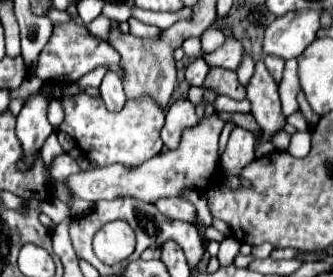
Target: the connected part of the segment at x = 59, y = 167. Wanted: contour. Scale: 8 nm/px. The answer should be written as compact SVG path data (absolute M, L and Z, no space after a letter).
M68 154L58 156L58 158L54 160L54 164L52 164L52 178L54 178L56 182L64 184L64 186L66 186L66 182L68 182L68 176L72 176L72 174L76 174L76 172L80 172L80 166L78 166L78 162L76 162L74 158L70 158Z

